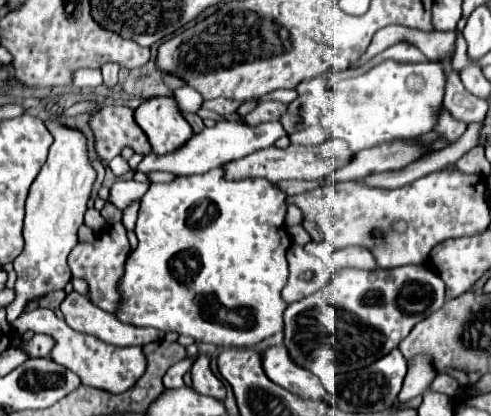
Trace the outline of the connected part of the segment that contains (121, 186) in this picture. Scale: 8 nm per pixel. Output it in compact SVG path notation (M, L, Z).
M117 181L113 187L111 187L111 197L109 201L119 207L121 211L125 211L131 203L139 201L145 191L149 189L147 183L137 183L137 181Z

